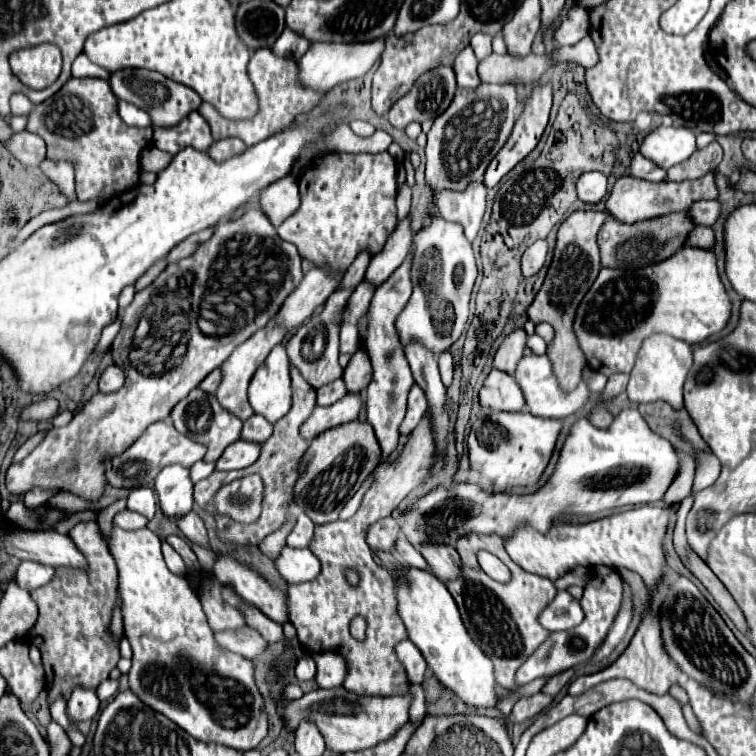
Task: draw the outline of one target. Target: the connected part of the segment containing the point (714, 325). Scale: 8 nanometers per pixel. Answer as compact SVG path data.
M681 247L669 259L635 269L635 271L619 271L619 269L601 269L591 289L585 293L583 301L575 313L575 337L585 353L585 359L593 371L599 371L607 377L611 373L629 373L635 355L643 343L643 339L651 333L667 333L675 339L681 339L689 345L697 345L707 337L719 333L731 315L731 299L725 293L725 287L719 279L715 255L709 249L697 247Z

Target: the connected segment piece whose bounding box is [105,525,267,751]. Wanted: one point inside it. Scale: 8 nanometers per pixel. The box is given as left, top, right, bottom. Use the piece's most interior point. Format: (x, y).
(178, 669)

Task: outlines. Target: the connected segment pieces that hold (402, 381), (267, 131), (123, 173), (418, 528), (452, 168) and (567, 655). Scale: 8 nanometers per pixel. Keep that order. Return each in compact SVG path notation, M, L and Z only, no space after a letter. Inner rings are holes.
M411 253L407 255L405 263L383 283L377 287L369 311L367 311L367 335L363 339L363 347L367 349L373 365L373 377L369 387L365 389L365 401L367 401L367 421L373 425L377 441L383 451L383 461L389 459L389 453L397 447L399 439L399 423L405 417L407 407L407 393L413 385L413 375L409 369L409 363L403 355L403 347L399 341L399 333L395 329L395 319L403 311L405 303L411 297L411 279L409 279L409 267L411 267Z
M263 47L259 51L255 51L255 55L249 61L249 77L257 89L259 95L259 115L251 121L243 121L243 123L229 123L229 119L223 119L213 107L209 107L209 103L201 103L201 107L197 109L199 115L209 123L211 127L211 135L215 141L225 139L225 137L239 137L247 147L257 145L259 141L285 131L287 127L293 125L295 117L301 113L311 113L327 95L325 91L315 91L311 87L305 87L299 81L299 67L297 61L287 59L287 57L277 57L269 47Z
M71 77L53 97L33 107L27 115L27 131L39 135L47 143L47 157L53 161L67 159L75 163L75 193L79 201L107 199L115 193L127 191L139 183L139 155L151 143L151 127L129 127L117 113L117 97L103 79L75 79Z
M629 407L629 409L623 409L607 429L597 429L587 419L579 419L569 429L569 435L565 439L565 445L561 447L555 471L539 491L517 497L507 493L485 491L477 483L455 483L453 487L439 485L427 495L423 495L421 499L405 507L405 513L403 513L405 523L401 525L401 531L407 537L407 541L415 547L423 543L455 545L457 539L469 533L483 533L483 535L495 533L501 539L507 539L519 527L533 527L539 533L547 533L553 521L569 515L583 517L583 515L595 515L623 505L649 505L655 501L661 501L665 489L671 485L671 479L677 475L677 469L679 469L679 459L671 443L661 435L657 435L655 431L651 431L651 427L639 415L639 411Z
M481 83L475 89L459 87L447 111L433 121L433 127L427 133L425 179L431 189L435 191L435 187L447 187L463 191L471 179L483 179L487 165L507 141L507 135L511 135L517 115L519 101L513 85Z
M607 565L593 567L591 569L591 581L585 585L585 593L579 601L581 609L585 613L583 621L577 627L571 627L567 631L549 633L549 637L541 643L541 647L517 669L515 683L525 685L525 683L531 683L533 679L539 679L539 677L553 677L561 671L567 671L575 665L589 661L595 655L597 647L605 641L605 637L607 637L615 617L617 617L621 601L623 601L623 579L621 579L621 575L613 567L607 567Z

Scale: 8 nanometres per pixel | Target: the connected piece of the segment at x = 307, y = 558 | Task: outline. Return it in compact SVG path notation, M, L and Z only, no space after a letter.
M283 547L283 551L275 559L275 567L287 585L311 581L321 571L319 559L315 559L315 555L311 555L309 549L291 547Z

